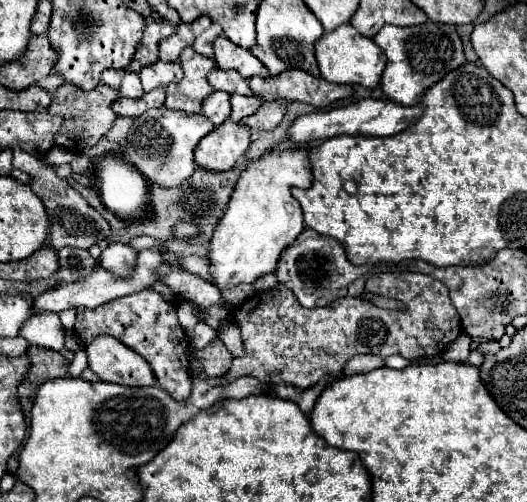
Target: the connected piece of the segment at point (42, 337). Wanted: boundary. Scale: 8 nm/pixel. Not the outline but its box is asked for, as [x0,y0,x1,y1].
[20,313,64,351]

